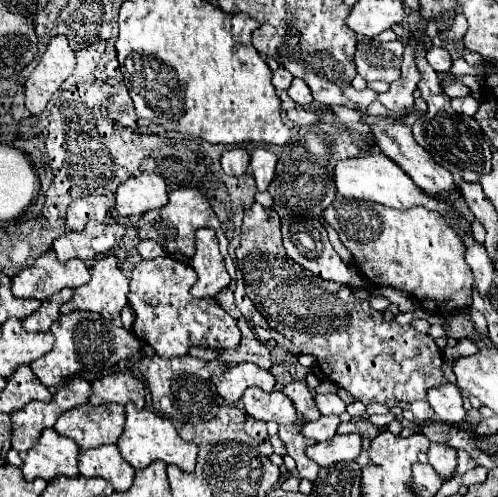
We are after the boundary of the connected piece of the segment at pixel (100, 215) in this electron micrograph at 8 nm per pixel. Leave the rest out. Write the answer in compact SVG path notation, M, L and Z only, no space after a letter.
M86 196L78 198L68 206L66 222L72 230L82 230L88 220L104 222L108 210L114 206L112 196Z

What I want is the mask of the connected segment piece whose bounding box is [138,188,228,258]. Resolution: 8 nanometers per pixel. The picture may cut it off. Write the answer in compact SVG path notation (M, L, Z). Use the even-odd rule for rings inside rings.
M180 188L180 190L170 192L170 202L166 206L142 214L142 218L138 222L138 236L158 242L172 256L180 254L180 256L192 258L194 256L194 234L196 234L198 228L216 230L216 236L220 240L220 248L226 252L228 240L226 240L226 236L220 228L220 222L214 214L212 206L206 202L206 198L196 188Z

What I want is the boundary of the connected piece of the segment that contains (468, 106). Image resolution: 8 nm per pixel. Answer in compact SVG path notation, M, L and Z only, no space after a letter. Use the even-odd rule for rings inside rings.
M466 96L466 98L454 98L454 100L452 100L452 108L454 108L458 114L474 116L476 110L478 110L478 102L476 102L472 96Z

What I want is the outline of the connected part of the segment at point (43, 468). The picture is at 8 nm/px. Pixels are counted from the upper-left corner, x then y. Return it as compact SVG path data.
M46 428L38 444L24 456L24 478L54 480L58 476L78 476L78 452L76 442L58 434L54 428Z

